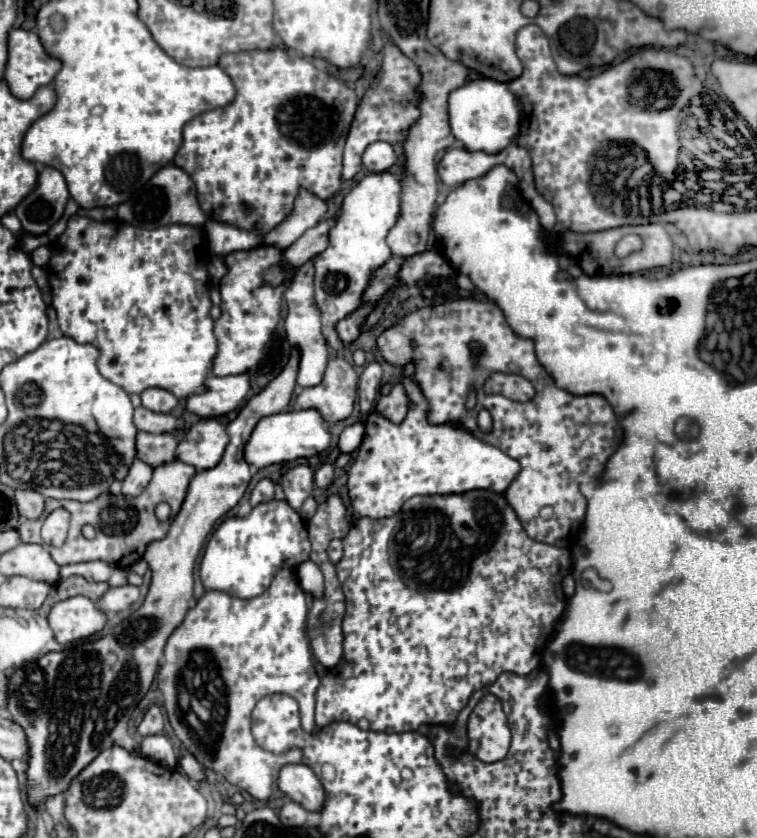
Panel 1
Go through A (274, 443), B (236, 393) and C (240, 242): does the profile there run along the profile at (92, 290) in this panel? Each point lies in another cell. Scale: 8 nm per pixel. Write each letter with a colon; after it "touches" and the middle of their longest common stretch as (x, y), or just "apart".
A: apart
B: touches (200, 391)
C: touches (206, 246)

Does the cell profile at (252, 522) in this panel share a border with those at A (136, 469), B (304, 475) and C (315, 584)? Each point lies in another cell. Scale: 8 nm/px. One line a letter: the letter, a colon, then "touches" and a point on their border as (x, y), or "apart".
A: apart
B: touches (291, 505)
C: touches (301, 563)

